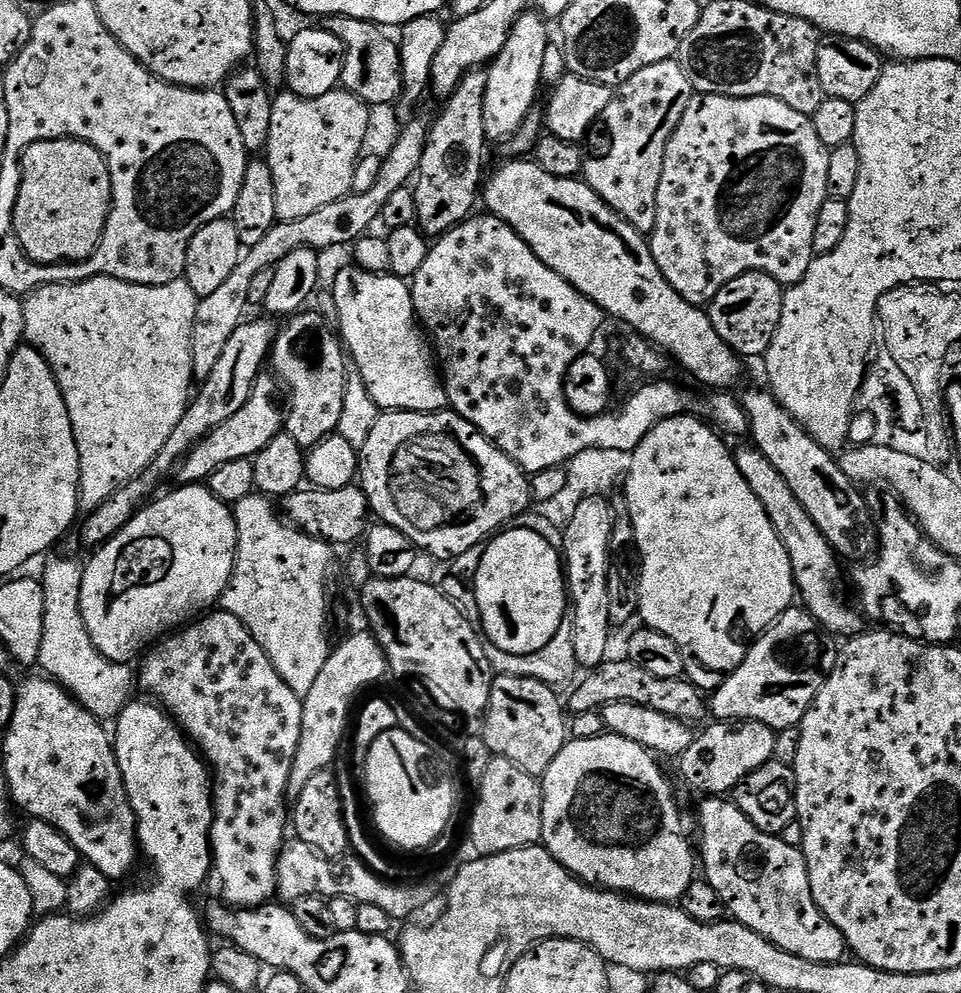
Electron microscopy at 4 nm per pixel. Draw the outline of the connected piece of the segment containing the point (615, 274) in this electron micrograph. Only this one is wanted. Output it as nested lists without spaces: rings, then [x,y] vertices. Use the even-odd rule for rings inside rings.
[[[512,158],[496,173],[487,177],[482,188],[482,204],[491,215],[510,225],[517,234],[534,250],[536,257],[554,274],[561,276],[570,286],[574,286],[586,298],[590,298],[598,307],[604,309],[609,317],[621,320],[632,327],[637,336],[644,337],[649,344],[660,349],[665,357],[677,360],[694,379],[705,384],[708,390],[732,390],[740,380],[741,357],[722,338],[718,338],[718,330],[714,330],[714,322],[710,322],[707,311],[701,305],[686,302],[670,282],[658,270],[658,262],[654,262],[652,245],[645,233],[638,231],[630,222],[626,222],[589,184],[580,178],[554,178],[554,174],[546,174],[528,158]]]

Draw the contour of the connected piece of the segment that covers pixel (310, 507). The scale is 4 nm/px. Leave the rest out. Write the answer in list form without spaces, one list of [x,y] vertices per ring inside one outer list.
[[[351,484],[342,490],[322,490],[309,487],[308,492],[304,491],[292,492],[282,500],[283,515],[301,532],[308,536],[319,536],[321,540],[333,546],[352,544],[367,533],[370,527],[370,521],[368,521],[368,516],[370,520],[370,509],[363,488]]]

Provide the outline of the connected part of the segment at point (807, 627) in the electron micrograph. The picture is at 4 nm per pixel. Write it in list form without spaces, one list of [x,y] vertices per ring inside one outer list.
[[[793,606],[783,612],[776,623],[762,636],[757,636],[748,649],[746,658],[724,677],[724,683],[710,696],[710,712],[720,722],[762,722],[774,730],[795,728],[810,710],[814,698],[822,690],[824,681],[838,663],[838,644],[823,626],[803,607]]]

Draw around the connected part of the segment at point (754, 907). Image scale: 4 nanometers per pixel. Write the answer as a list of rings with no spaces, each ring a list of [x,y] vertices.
[[[704,798],[699,801],[700,804],[700,844],[698,840],[698,860],[702,865],[703,879],[708,881],[710,886],[714,886],[714,890],[718,890],[718,898],[722,898],[727,915],[731,919],[737,920],[740,924],[744,924],[750,930],[754,930],[758,934],[762,934],[762,938],[766,938],[774,946],[778,946],[782,950],[786,950],[790,954],[798,954],[798,958],[806,958],[810,962],[818,962],[819,964],[839,964],[845,959],[846,945],[840,931],[833,926],[822,914],[822,910],[818,910],[818,906],[814,902],[814,894],[810,890],[810,878],[808,877],[808,867],[804,861],[804,853],[801,849],[794,846],[786,846],[786,842],[781,840],[779,835],[763,832],[758,830],[758,826],[754,826],[754,822],[750,822],[750,818],[746,818],[746,814],[742,814],[742,810],[731,799],[728,798]]]

